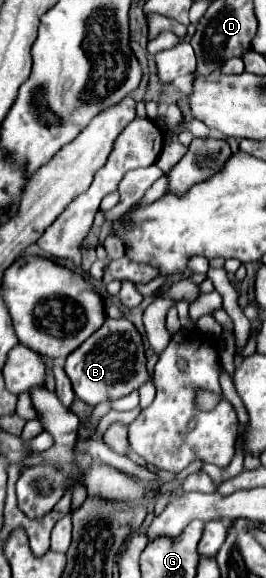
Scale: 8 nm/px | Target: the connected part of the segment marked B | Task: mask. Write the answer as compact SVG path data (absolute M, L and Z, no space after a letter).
M107 318L105 324L67 358L65 372L73 384L75 396L81 398L85 404L97 406L101 402L117 400L139 390L149 380L145 364L147 358L139 330L125 318Z

